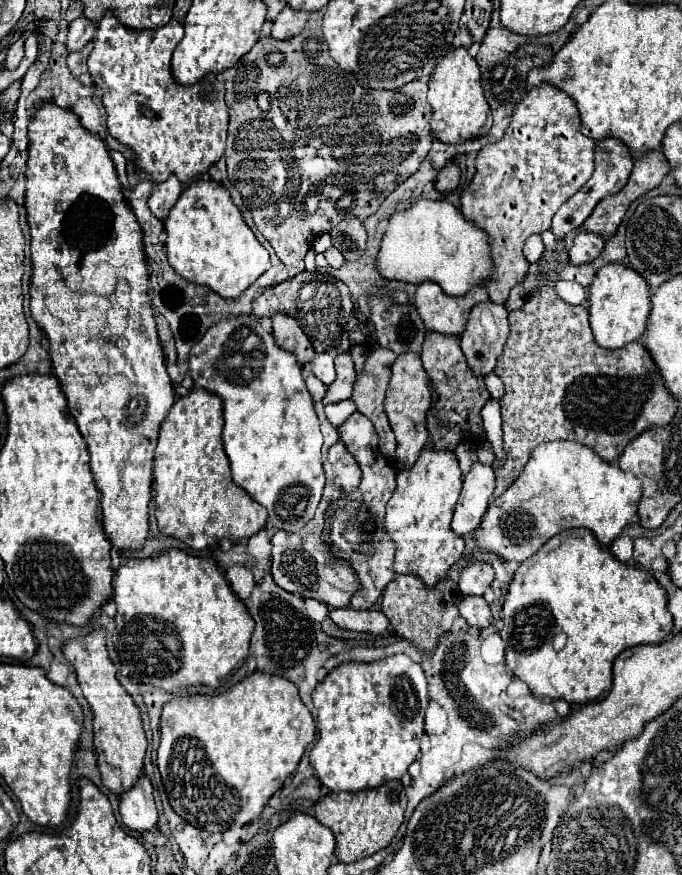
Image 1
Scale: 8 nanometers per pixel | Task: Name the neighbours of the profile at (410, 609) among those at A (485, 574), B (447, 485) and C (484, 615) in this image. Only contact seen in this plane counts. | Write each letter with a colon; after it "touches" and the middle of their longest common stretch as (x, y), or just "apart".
A: touches (458, 589)
B: touches (420, 578)
C: touches (458, 607)

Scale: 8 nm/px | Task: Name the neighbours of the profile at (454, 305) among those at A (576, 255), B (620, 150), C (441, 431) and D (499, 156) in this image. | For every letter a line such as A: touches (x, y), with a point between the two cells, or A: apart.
A: apart
B: apart
C: touches (442, 333)
D: touches (485, 292)

